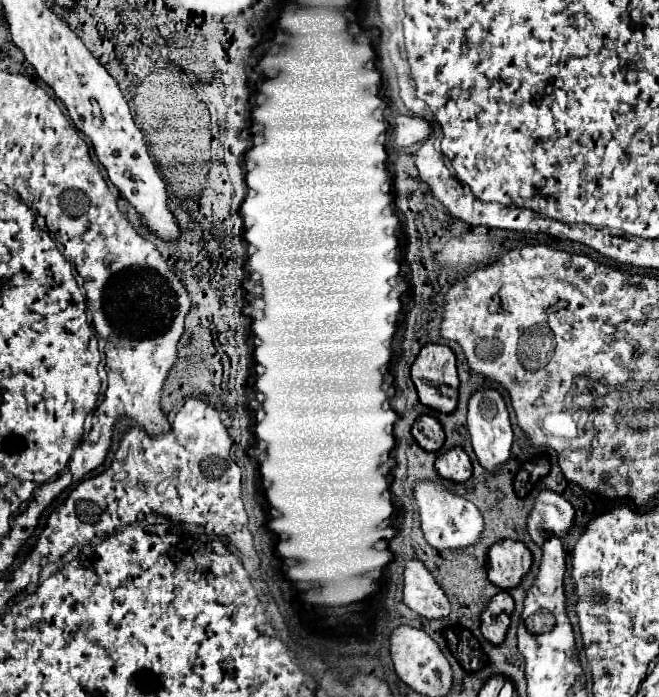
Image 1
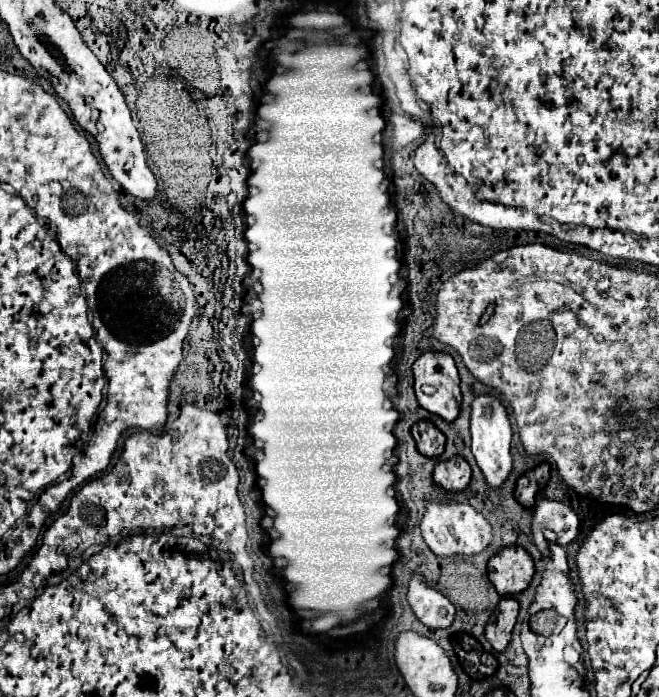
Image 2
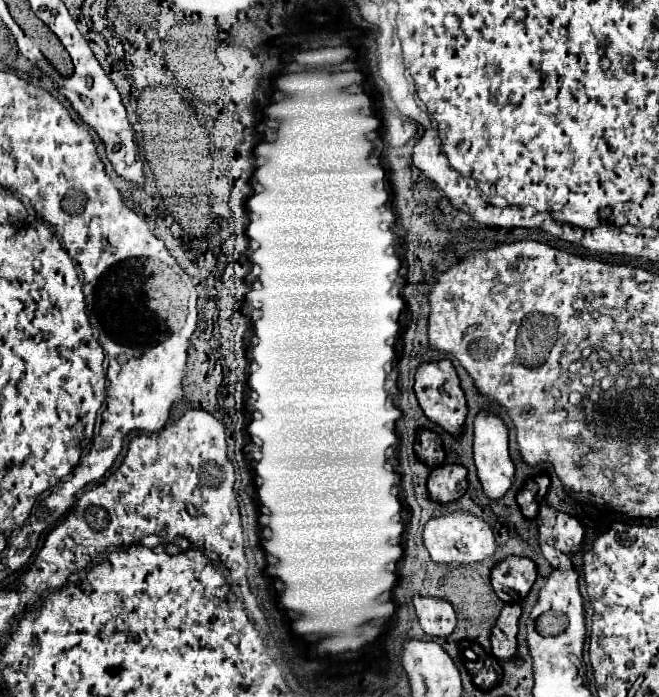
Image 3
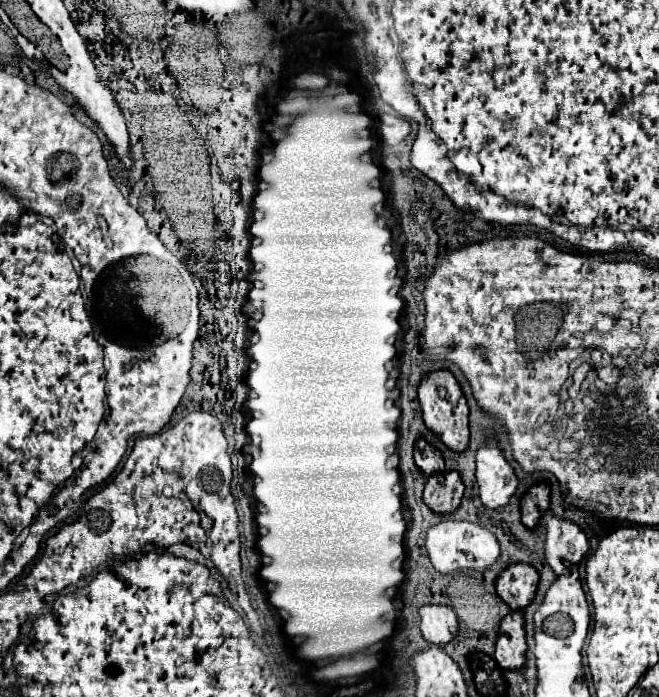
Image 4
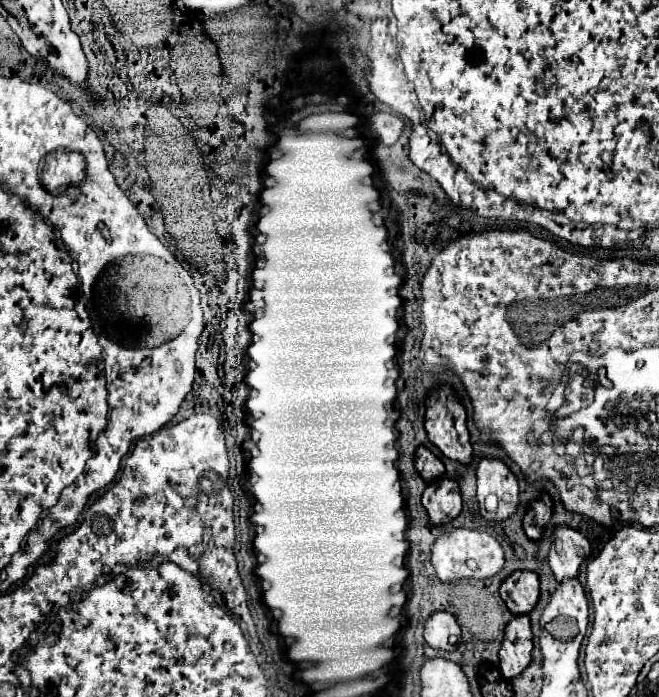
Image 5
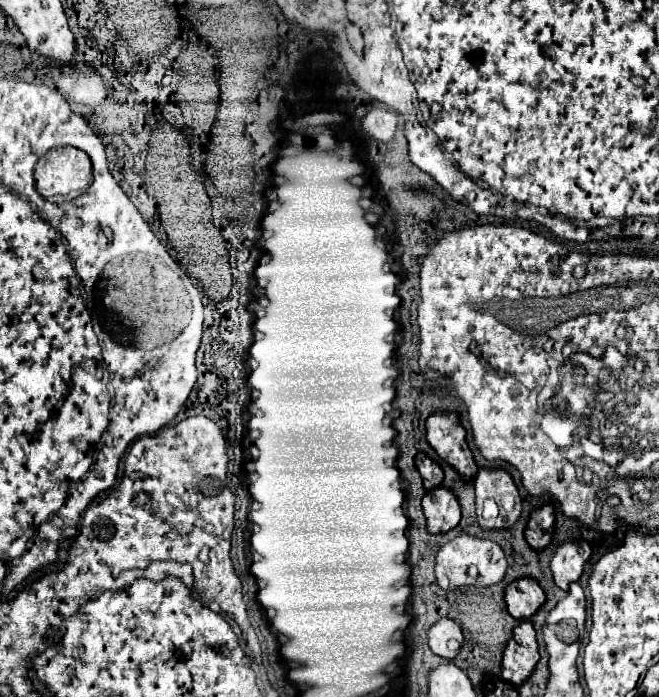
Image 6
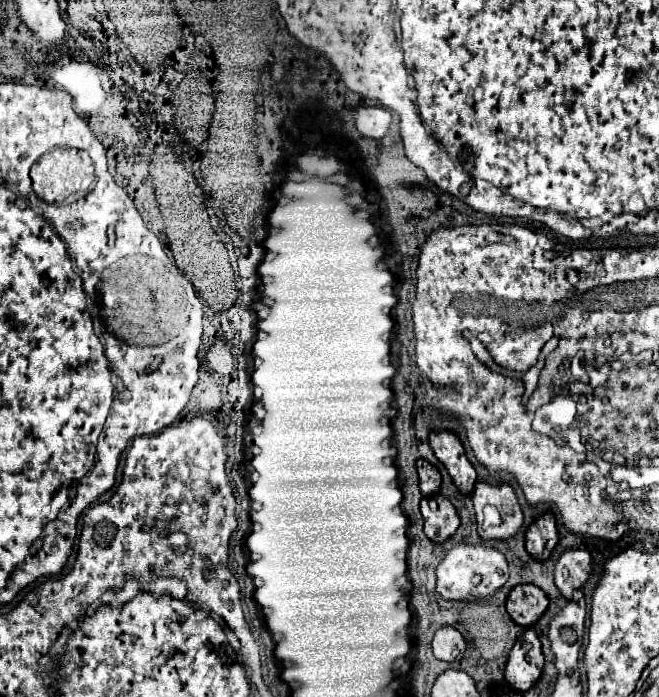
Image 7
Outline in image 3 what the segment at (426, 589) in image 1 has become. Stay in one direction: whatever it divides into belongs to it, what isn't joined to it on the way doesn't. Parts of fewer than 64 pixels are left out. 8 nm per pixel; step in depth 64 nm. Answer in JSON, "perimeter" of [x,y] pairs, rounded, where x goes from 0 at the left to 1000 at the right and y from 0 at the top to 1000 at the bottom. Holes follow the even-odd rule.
{"perimeter":[[[625,855],[631,884],[637,890],[637,898],[653,912],[683,912],[686,901],[692,898],[692,878],[683,864],[668,861],[662,855]]]}

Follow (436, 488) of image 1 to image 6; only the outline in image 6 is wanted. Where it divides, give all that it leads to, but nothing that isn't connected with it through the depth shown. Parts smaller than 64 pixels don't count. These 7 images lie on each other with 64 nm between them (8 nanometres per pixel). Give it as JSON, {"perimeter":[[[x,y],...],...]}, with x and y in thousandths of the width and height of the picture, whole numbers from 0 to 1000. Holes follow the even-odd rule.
{"perimeter":[[[698,766],[671,780],[662,792],[662,832],[671,846],[692,846],[698,841],[741,841],[762,832],[768,821],[768,798],[759,780],[744,772]]]}

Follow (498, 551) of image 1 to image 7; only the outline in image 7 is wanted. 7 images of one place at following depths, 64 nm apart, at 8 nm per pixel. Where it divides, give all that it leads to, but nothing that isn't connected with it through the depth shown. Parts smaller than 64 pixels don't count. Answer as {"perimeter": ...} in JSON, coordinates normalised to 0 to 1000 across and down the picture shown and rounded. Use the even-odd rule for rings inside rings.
{"perimeter":[[[786,838],[768,861],[768,875],[789,898],[807,898],[832,872],[832,855],[810,838]]]}

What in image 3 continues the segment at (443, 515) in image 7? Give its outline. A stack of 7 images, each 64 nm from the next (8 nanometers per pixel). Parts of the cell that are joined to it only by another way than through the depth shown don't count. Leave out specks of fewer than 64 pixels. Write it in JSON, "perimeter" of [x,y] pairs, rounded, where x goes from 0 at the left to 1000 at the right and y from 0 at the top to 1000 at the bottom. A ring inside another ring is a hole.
{"perimeter":[[[668,666],[656,671],[649,686],[653,714],[662,720],[686,720],[704,712],[710,700],[710,674],[701,666]]]}

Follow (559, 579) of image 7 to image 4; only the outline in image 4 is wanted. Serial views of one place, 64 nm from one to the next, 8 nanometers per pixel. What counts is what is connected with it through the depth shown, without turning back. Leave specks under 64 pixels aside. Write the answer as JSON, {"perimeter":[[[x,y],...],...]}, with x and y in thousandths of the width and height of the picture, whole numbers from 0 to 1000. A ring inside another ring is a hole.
{"perimeter":[[[829,732],[819,743],[819,749],[829,755],[829,801],[832,809],[844,824],[862,821],[853,803],[862,803],[868,809],[877,809],[883,798],[892,792],[892,775],[889,766],[865,746],[841,740],[835,732]]]}

